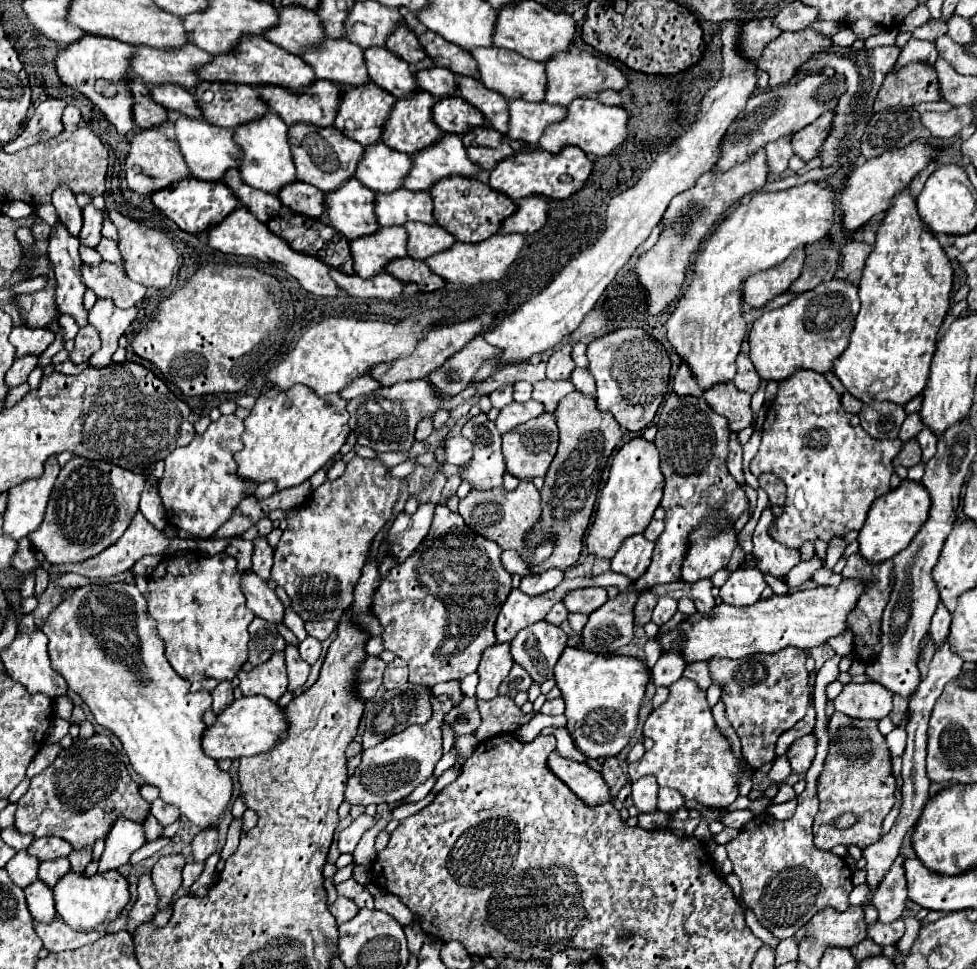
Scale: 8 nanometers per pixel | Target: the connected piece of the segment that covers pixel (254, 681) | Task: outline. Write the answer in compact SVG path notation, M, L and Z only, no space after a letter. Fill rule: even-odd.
M275 652L265 664L255 666L253 670L239 674L239 688L243 696L261 694L273 702L277 702L287 692L287 668L285 668L285 654Z

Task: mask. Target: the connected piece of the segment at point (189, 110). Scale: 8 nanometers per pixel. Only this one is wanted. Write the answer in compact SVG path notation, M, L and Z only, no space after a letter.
M177 84L151 86L151 96L155 102L165 106L167 110L177 110L189 118L203 118L199 104L195 102L195 94Z

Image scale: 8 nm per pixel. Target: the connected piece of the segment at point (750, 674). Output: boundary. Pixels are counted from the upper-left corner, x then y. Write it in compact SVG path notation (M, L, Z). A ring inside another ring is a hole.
M789 646L749 660L709 660L711 678L723 688L721 700L727 706L727 718L741 740L743 756L751 768L773 762L777 738L807 714L809 674L805 670L805 658L805 650Z

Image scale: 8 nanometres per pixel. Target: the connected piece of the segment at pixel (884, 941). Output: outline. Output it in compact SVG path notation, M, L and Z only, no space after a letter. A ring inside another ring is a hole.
M895 920L891 924L883 924L883 922L875 922L873 926L867 928L869 938L879 944L879 946L895 946L899 942L899 938L905 932L905 924L901 920Z

